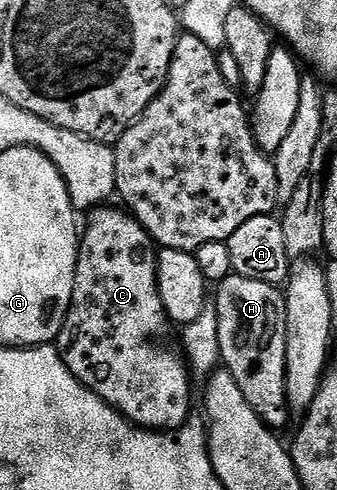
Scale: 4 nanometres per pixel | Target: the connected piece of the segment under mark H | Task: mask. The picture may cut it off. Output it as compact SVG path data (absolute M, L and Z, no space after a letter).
M235 273L217 283L216 290L221 365L240 384L244 400L252 404L252 412L267 426L282 432L292 417L286 395L285 293L272 284L264 284L264 280L248 280L248 276Z

